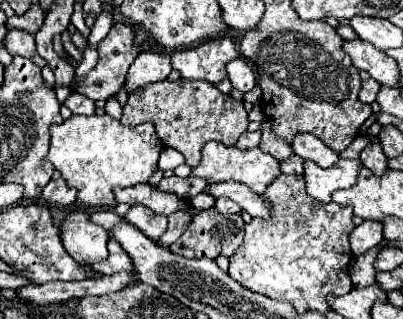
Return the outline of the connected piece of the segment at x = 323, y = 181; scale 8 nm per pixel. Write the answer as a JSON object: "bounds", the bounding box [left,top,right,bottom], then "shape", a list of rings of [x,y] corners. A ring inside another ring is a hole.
{"bounds":[304,159,360,203],"shape":[[[340,159],[334,167],[322,169],[312,161],[304,163],[304,179],[308,187],[308,195],[314,199],[328,203],[332,193],[338,189],[348,189],[356,183],[356,175],[360,171],[360,159]]]}

